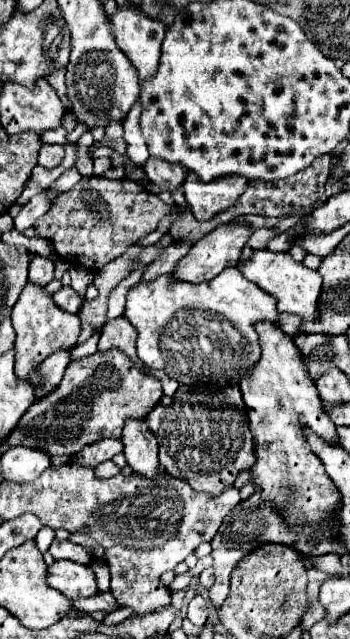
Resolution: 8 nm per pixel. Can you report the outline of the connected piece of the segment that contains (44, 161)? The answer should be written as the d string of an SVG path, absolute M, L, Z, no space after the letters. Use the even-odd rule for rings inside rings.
M43 144L39 150L39 164L45 168L55 168L63 160L63 146L61 144Z

